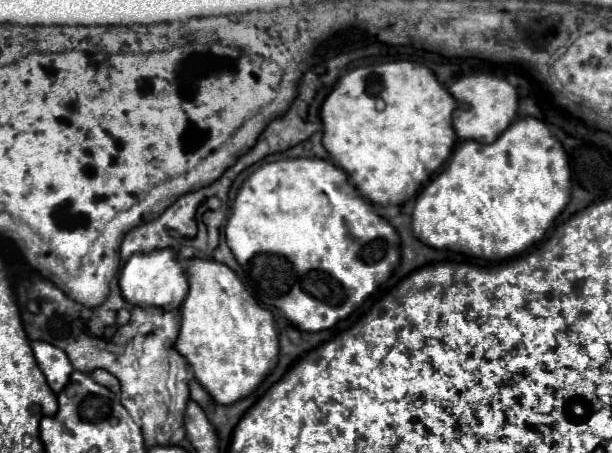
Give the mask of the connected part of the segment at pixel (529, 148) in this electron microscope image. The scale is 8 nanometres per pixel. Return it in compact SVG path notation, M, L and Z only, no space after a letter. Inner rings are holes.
M520 118L492 144L480 146L480 142L466 140L454 150L448 166L418 194L412 212L412 232L420 242L432 248L466 252L496 262L516 256L540 242L568 204L568 198L570 170L562 144L548 132L542 120Z

